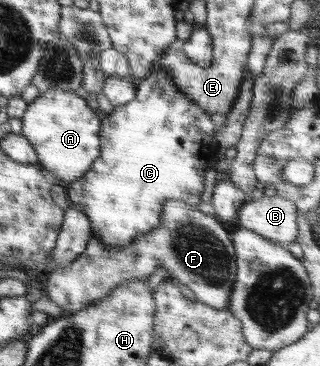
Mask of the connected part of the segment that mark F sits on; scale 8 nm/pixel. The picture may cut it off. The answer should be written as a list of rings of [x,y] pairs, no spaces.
[[[168,200],[162,206],[160,214],[160,226],[158,229],[148,232],[146,235],[138,236],[131,244],[124,248],[105,246],[100,238],[92,238],[86,249],[78,257],[64,263],[62,267],[56,267],[48,271],[46,292],[52,302],[56,302],[64,311],[76,313],[81,311],[92,301],[98,301],[108,295],[110,291],[122,285],[124,281],[132,281],[136,278],[149,279],[150,275],[161,267],[166,267],[169,278],[178,279],[192,290],[196,301],[203,302],[218,310],[230,311],[230,294],[236,278],[236,253],[231,242],[232,229],[215,217],[200,212],[199,206],[192,206],[182,200]]]

